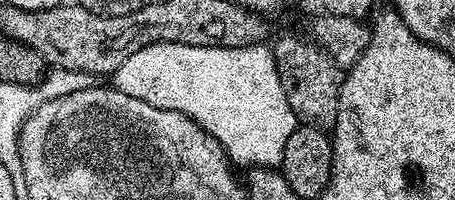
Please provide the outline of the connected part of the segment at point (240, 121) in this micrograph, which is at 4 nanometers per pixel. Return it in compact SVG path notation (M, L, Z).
M158 41L155 45L136 51L136 55L128 55L128 59L124 59L124 63L120 63L118 70L112 74L112 85L124 91L124 95L132 95L132 99L144 99L144 103L152 103L152 107L188 115L226 148L226 155L235 166L246 165L259 169L281 166L284 143L288 143L288 135L292 135L292 131L300 124L284 95L284 87L280 87L274 54L265 44L223 49L217 45Z

